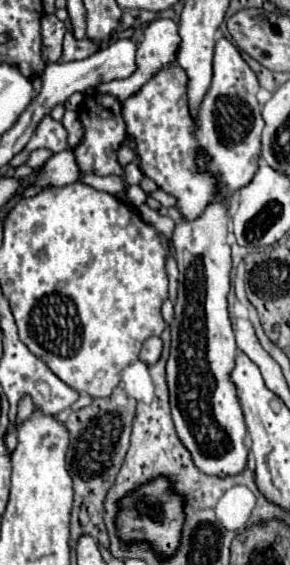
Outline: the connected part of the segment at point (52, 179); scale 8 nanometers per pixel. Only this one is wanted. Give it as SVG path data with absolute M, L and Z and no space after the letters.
M71 150L57 152L51 156L51 160L43 166L43 172L35 178L35 182L27 188L23 188L21 196L35 196L45 186L67 186L79 180L79 168L73 158Z

